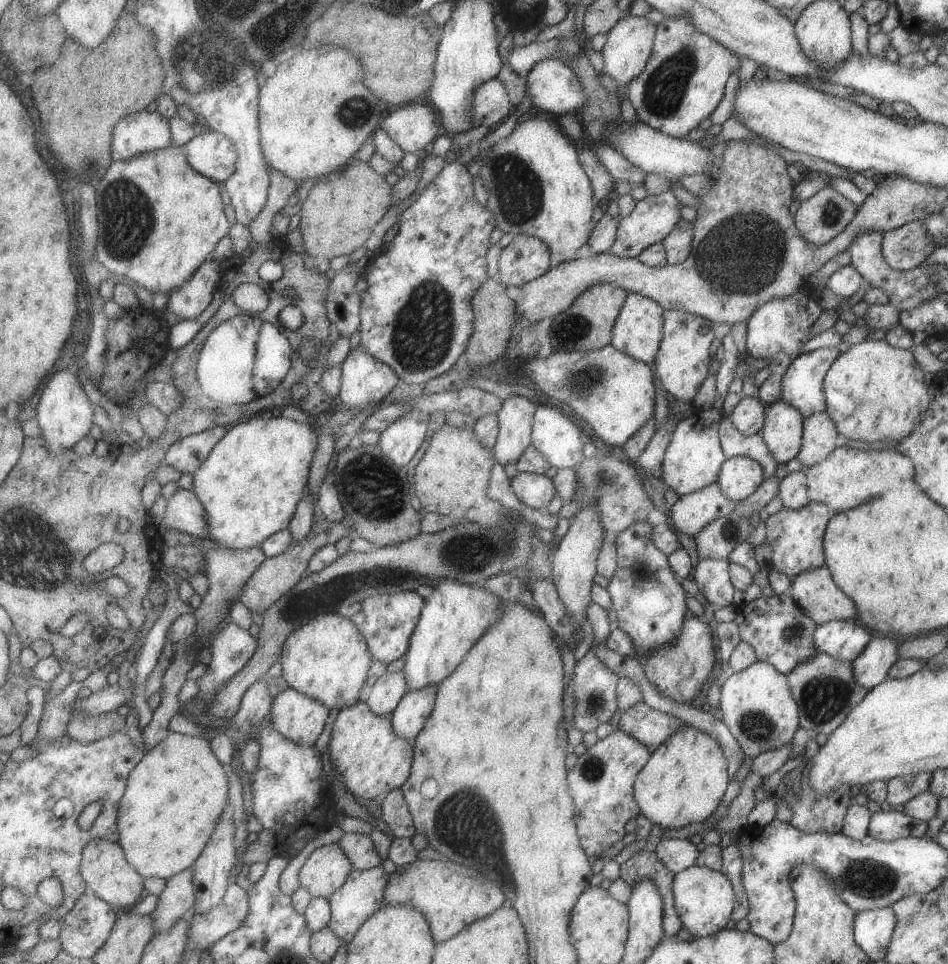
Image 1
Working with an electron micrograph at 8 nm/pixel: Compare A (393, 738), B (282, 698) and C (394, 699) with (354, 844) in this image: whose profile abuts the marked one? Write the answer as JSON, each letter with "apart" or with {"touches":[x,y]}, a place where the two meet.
{"A":"apart","B":"apart","C":"apart"}

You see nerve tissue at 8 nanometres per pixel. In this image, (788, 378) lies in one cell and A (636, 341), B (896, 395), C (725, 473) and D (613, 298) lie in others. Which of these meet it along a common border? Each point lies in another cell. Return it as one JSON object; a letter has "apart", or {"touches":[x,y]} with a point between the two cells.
{"A":"apart","B":{"touches":[821,383]},"C":"apart","D":"apart"}

